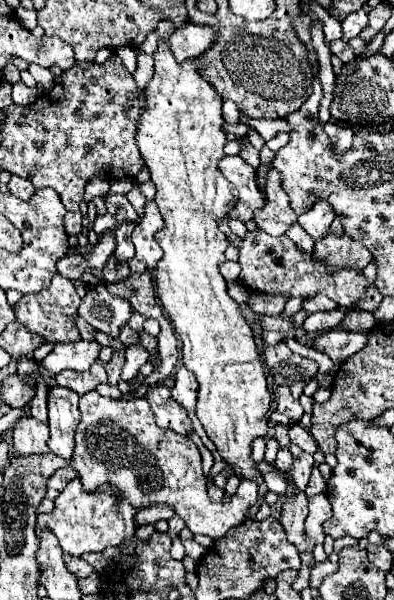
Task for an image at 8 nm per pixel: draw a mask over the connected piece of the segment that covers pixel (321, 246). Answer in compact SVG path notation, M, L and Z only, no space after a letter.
M332 228L316 242L314 258L324 260L330 272L342 266L352 266L356 270L362 270L372 262L372 254L364 248L364 244L352 240L346 232L336 234Z

